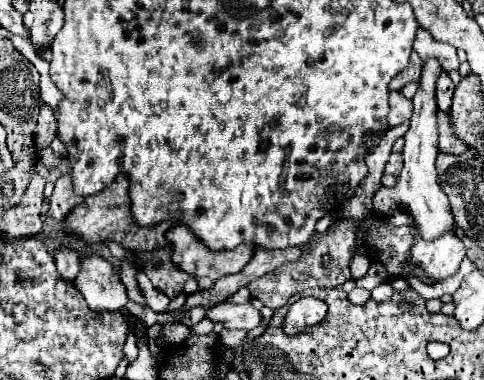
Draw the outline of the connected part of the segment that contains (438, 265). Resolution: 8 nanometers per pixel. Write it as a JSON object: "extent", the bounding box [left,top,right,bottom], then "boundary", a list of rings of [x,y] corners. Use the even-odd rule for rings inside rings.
{"extent":[412,224,466,280],"boundary":[[[412,224],[416,230],[416,244],[412,248],[412,262],[420,264],[428,276],[442,280],[458,272],[458,266],[462,258],[466,256],[466,248],[458,236],[442,236],[432,242],[424,242],[418,236],[416,224]]]}

